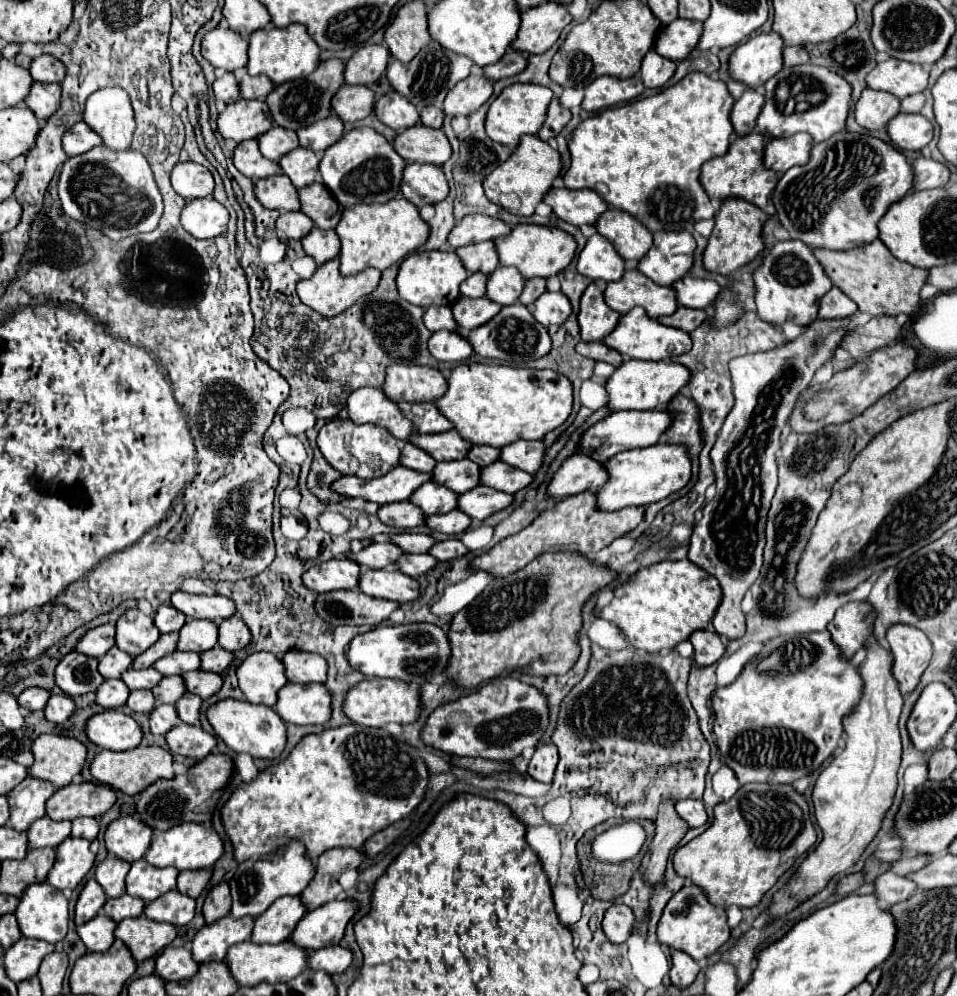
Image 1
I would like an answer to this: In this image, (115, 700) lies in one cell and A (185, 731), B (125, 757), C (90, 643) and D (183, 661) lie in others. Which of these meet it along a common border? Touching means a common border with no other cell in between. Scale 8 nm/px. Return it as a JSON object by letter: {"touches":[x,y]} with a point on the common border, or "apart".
{"A":"apart","B":"apart","C":"apart","D":"apart"}

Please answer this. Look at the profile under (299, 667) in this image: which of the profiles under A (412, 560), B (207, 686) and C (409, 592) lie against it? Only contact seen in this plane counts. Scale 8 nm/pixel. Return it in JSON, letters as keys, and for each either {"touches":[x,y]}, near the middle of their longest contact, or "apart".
{"A":"apart","B":"apart","C":"apart"}

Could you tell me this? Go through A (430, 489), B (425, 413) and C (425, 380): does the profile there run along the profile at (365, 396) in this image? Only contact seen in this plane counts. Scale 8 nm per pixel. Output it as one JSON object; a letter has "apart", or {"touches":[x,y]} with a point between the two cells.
{"A":"apart","B":{"touches":[407,417]},"C":{"touches":[387,396]}}

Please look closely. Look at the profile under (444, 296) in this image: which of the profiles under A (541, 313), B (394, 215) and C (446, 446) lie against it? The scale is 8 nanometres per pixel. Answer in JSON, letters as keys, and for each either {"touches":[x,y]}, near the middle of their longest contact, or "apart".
{"A":"apart","B":{"touches":[408,255]},"C":"apart"}

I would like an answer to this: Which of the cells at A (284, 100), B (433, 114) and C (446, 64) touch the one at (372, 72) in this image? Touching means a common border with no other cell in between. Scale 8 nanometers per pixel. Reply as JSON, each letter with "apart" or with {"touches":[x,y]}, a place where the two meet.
{"A":{"touches":[343,73]},"B":"apart","C":{"touches":[387,66]}}

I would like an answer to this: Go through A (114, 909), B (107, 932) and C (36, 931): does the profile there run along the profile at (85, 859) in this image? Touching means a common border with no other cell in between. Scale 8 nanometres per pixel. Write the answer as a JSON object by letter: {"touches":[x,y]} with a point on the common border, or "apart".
{"A":"apart","B":"apart","C":{"touches":[54,887]}}

